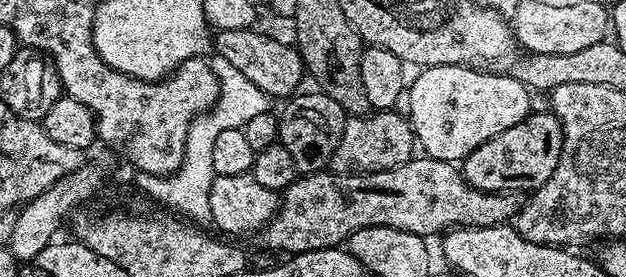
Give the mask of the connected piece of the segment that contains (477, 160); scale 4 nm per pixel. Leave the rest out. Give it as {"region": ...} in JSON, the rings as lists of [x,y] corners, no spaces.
{"region":[[[529,112],[514,128],[506,128],[506,132],[498,132],[486,144],[474,148],[462,163],[462,173],[468,182],[482,190],[494,190],[497,194],[531,192],[554,176],[563,143],[562,124],[555,114]]]}

